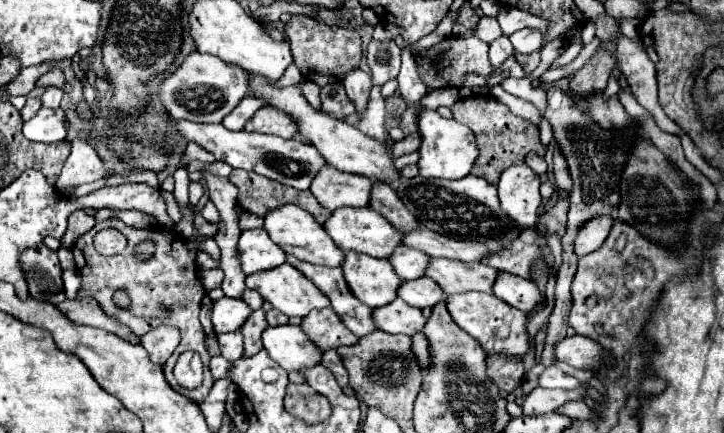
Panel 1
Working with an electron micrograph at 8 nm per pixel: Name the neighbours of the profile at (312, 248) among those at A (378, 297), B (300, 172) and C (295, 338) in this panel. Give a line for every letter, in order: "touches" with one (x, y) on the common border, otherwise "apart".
A: touches (343, 259)
B: apart
C: apart

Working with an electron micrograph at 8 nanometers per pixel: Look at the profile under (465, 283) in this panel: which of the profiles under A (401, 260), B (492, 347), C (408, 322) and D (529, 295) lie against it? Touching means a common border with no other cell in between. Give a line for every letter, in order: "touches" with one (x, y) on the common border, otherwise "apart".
A: touches (427, 266)
B: touches (471, 291)
C: apart
D: touches (494, 282)

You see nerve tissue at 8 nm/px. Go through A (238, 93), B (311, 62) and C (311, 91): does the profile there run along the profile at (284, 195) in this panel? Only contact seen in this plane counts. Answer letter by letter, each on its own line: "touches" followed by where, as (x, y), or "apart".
A: apart
B: apart
C: apart

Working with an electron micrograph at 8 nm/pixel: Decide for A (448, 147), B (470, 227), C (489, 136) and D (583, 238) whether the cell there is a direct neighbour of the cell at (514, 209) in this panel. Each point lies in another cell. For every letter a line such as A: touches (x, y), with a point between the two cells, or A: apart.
A: apart
B: touches (504, 211)
C: touches (507, 168)
D: apart

